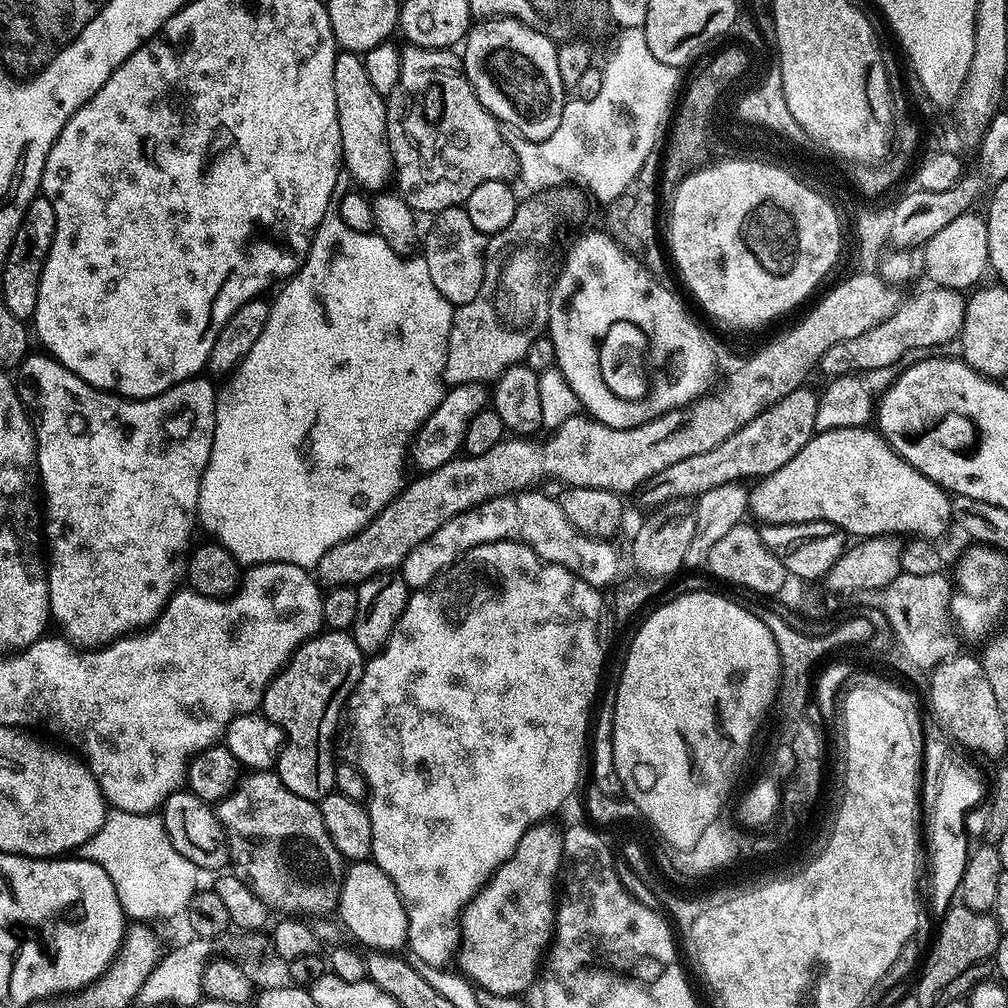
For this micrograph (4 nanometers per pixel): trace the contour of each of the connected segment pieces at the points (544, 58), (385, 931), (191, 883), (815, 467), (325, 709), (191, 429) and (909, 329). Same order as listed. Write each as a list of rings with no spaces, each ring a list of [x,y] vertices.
[[[494,16],[473,23],[463,41],[462,63],[464,76],[472,84],[478,102],[490,110],[501,125],[510,127],[525,140],[545,140],[558,130],[566,103],[566,89],[558,71],[557,41],[516,19],[515,16]]]
[[[352,862],[347,865],[344,881],[340,886],[338,920],[346,929],[347,935],[349,932],[358,943],[365,944],[365,949],[368,950],[395,953],[405,947],[408,938],[408,919],[398,890],[394,882],[390,882],[388,875],[374,862]]]
[[[109,811],[102,822],[98,834],[85,842],[78,850],[86,860],[93,860],[106,874],[110,874],[110,882],[114,882],[114,890],[118,894],[118,902],[122,906],[125,917],[132,922],[153,922],[152,920],[168,920],[185,911],[190,898],[201,887],[201,869],[190,862],[190,858],[182,858],[178,850],[174,850],[174,842],[166,834],[163,815],[147,812],[146,814],[130,814],[129,812]]]
[[[871,427],[839,428],[817,432],[810,442],[782,470],[757,479],[751,485],[748,497],[751,515],[757,521],[769,524],[801,524],[825,520],[852,538],[886,536],[889,538],[923,538],[939,541],[939,536],[953,523],[952,500],[949,493],[926,478],[885,442],[879,431]]]
[[[324,630],[310,637],[268,684],[262,714],[283,730],[285,739],[274,771],[286,790],[294,790],[298,798],[318,802],[335,789],[334,741],[342,713],[362,678],[365,663],[365,653],[358,650],[347,631]]]
[[[37,350],[24,357],[19,368],[14,372],[16,392],[24,407],[28,409],[36,430],[36,467],[38,480],[42,485],[42,500],[48,503],[46,508],[46,523],[42,532],[46,537],[50,555],[47,557],[48,566],[48,607],[53,621],[60,623],[59,631],[71,643],[84,650],[99,648],[111,643],[122,636],[144,630],[155,621],[156,617],[168,604],[168,597],[177,591],[182,573],[186,568],[186,553],[189,551],[188,539],[192,536],[192,527],[198,524],[198,494],[202,474],[206,470],[206,462],[210,458],[210,446],[214,442],[214,426],[216,425],[216,388],[207,380],[207,375],[193,376],[191,380],[183,380],[178,386],[166,390],[157,396],[145,400],[129,400],[115,392],[104,392],[87,384],[78,374],[66,370],[62,362]]]
[[[929,287],[929,292],[920,293],[914,300],[905,299],[900,308],[878,326],[858,338],[838,342],[822,354],[818,365],[825,377],[846,376],[853,372],[863,374],[868,371],[891,369],[895,360],[903,361],[904,354],[912,348],[935,349],[935,344],[948,344],[959,337],[964,321],[965,297],[950,288]]]

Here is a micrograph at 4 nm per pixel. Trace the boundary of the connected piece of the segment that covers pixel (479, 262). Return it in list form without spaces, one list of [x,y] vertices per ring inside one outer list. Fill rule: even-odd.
[[[464,207],[447,208],[435,213],[432,225],[428,228],[428,233],[422,236],[422,255],[430,270],[430,278],[434,286],[438,289],[438,294],[446,298],[453,306],[459,306],[466,302],[474,302],[479,288],[482,286],[482,274],[484,273],[484,255],[488,249],[488,237],[470,222],[470,214],[466,214]]]

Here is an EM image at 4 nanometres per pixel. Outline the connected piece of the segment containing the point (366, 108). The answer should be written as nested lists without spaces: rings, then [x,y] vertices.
[[[341,51],[334,62],[334,98],[338,106],[338,130],[342,138],[343,167],[364,190],[380,190],[393,179],[392,151],[388,145],[388,105],[374,90],[363,59],[357,53]]]

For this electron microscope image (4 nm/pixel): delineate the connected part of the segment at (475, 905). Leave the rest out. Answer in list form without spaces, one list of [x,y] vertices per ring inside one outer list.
[[[552,822],[535,824],[530,826],[530,830],[526,830],[526,834],[522,834],[522,842],[518,842],[514,854],[484,883],[476,897],[464,905],[464,911],[460,914],[458,968],[477,989],[496,996],[519,997],[535,980],[537,983],[542,961],[554,936],[558,877],[564,862],[564,833],[561,825],[550,823]]]

